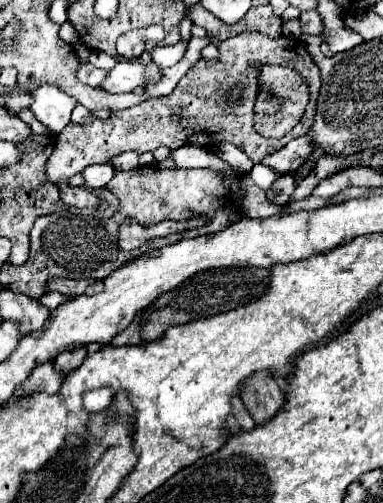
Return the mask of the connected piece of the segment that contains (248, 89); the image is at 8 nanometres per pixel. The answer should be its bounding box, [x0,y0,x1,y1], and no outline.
[45,32,321,186]

